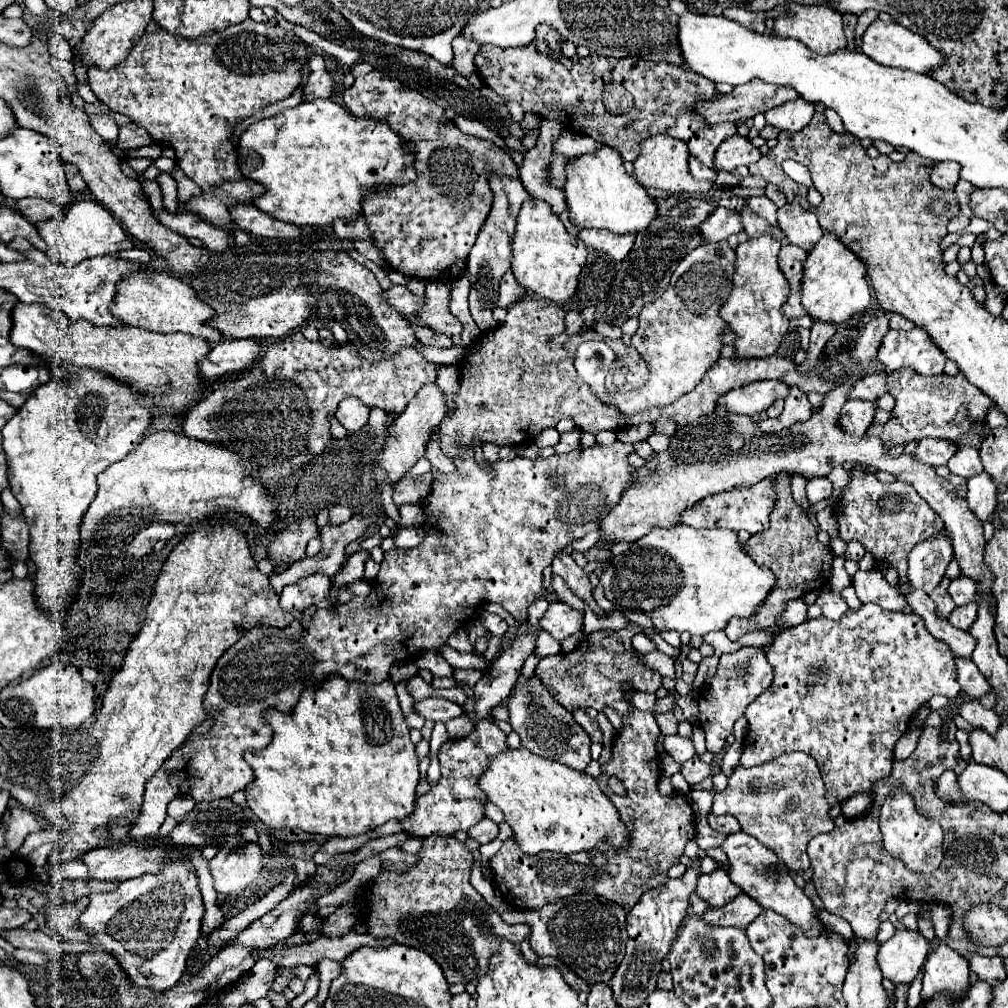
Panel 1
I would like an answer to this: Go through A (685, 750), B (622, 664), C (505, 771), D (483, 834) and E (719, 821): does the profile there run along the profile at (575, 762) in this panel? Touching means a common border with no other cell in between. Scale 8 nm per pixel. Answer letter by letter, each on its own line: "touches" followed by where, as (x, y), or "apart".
A: apart
B: touches (551, 693)
C: touches (552, 760)
D: apart
E: apart

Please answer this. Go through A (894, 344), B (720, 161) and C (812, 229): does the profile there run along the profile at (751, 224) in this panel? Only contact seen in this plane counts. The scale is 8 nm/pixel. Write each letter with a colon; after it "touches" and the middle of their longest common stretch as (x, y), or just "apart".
A: apart
B: apart
C: touches (782, 232)

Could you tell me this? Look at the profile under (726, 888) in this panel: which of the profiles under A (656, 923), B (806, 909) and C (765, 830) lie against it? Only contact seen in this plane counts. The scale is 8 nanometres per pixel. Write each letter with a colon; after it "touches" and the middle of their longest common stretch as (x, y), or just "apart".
A: touches (696, 882)
B: touches (731, 879)
C: apart

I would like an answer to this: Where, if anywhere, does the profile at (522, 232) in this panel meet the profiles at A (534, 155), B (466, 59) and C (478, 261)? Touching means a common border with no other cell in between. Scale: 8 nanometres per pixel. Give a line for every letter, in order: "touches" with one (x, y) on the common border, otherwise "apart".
A: touches (547, 204)
B: apart
C: touches (513, 233)

